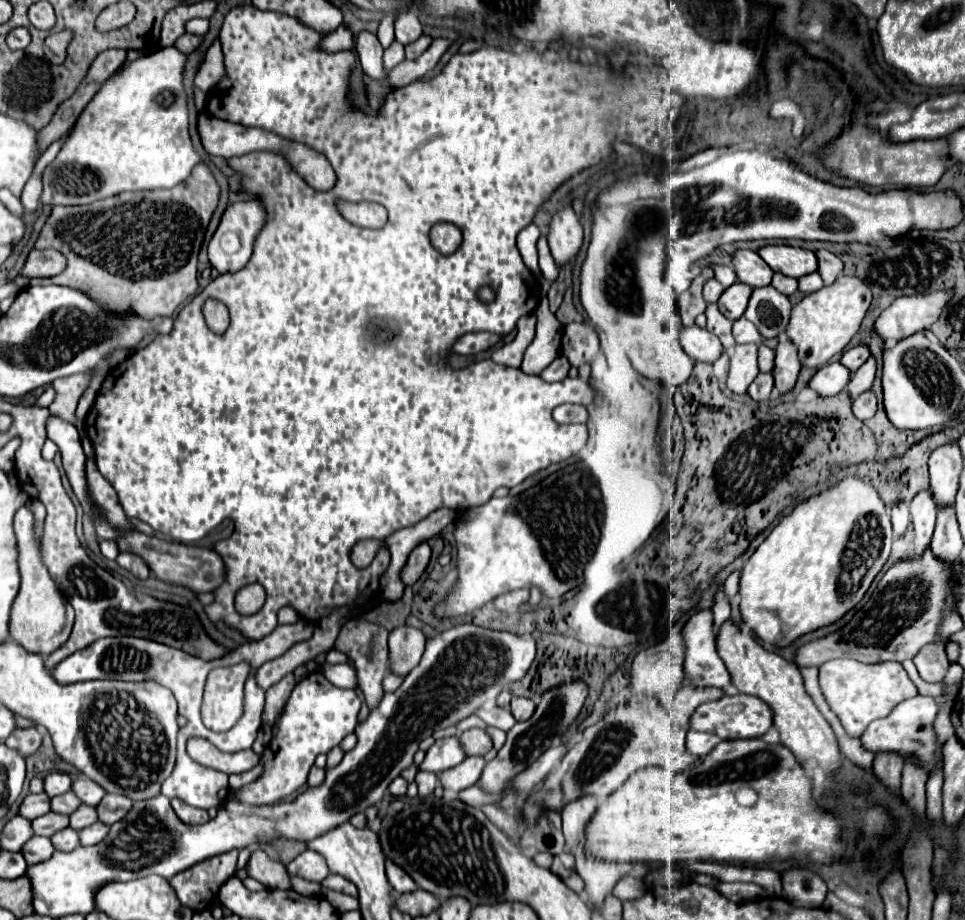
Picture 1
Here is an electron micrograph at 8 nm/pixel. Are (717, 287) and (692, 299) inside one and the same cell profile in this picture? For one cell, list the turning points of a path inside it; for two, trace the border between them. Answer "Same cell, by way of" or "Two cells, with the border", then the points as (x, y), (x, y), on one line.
Two cells, with the border (707, 304), (703, 296), (703, 286), (709, 278), (712, 278), (714, 276)

